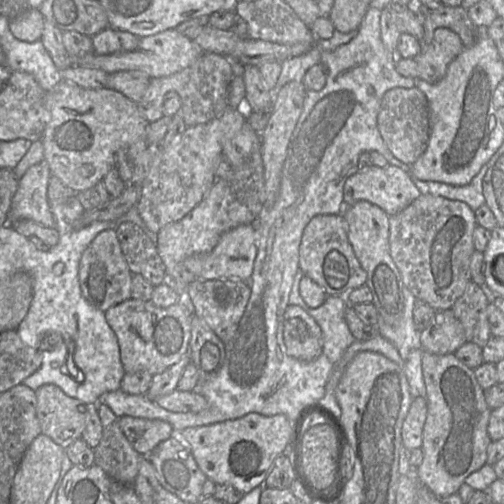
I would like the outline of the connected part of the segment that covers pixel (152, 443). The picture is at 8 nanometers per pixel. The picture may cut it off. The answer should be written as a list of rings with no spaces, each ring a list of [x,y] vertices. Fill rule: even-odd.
[[[125,415],[119,417],[119,426],[132,447],[142,456],[150,455],[161,442],[175,433],[170,423],[160,419]]]

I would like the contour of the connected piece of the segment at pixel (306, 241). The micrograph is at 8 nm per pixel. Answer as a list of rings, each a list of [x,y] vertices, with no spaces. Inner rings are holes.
[[[342,213],[319,214],[309,221],[299,248],[299,267],[328,296],[347,296],[352,290],[366,284],[367,280],[367,273],[348,240],[347,223]]]

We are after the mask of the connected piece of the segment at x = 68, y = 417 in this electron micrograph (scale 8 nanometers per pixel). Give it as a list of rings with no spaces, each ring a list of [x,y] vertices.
[[[55,384],[43,385],[35,394],[42,434],[64,449],[82,437],[88,419],[88,407],[84,402],[68,396]]]

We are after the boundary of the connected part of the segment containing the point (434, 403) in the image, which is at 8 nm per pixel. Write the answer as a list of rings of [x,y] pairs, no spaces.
[[[424,351],[422,371],[426,385],[427,416],[421,446],[423,460],[416,472],[420,482],[437,497],[446,497],[458,492],[466,477],[486,464],[487,448],[492,441],[487,431],[491,409],[485,401],[484,390],[474,370],[461,362],[454,353],[437,355]]]

